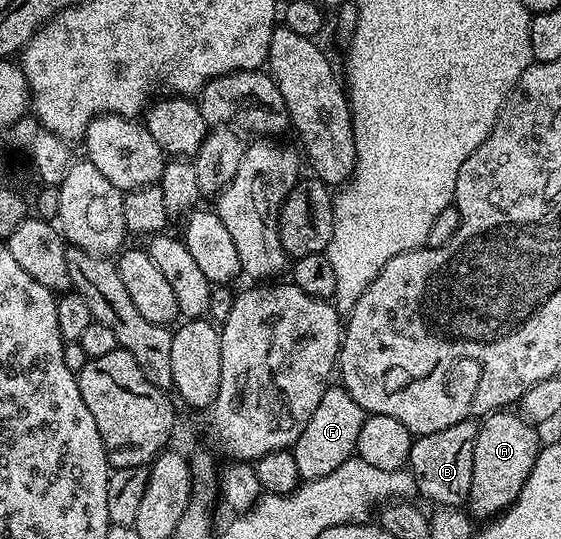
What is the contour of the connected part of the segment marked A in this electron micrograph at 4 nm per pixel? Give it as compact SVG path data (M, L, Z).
M514 411L488 413L481 418L476 435L476 447L472 451L472 487L468 512L471 518L493 519L507 509L520 495L524 483L538 458L539 430L525 417Z

